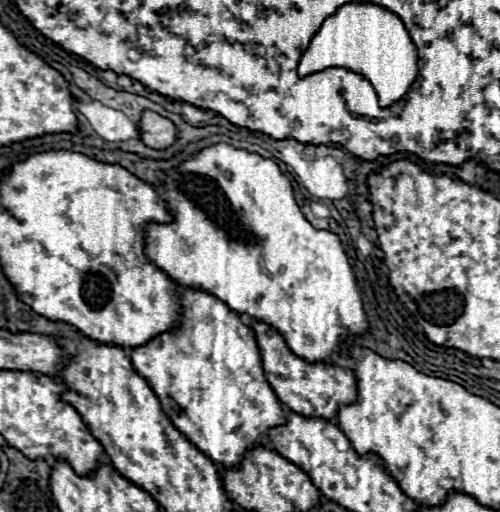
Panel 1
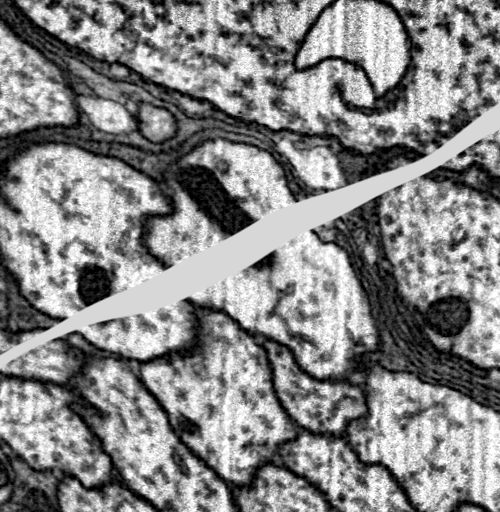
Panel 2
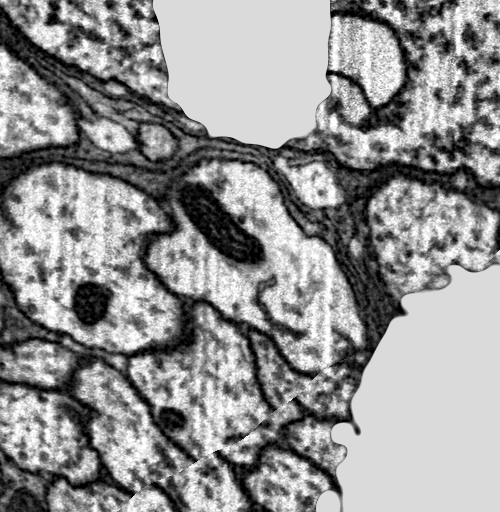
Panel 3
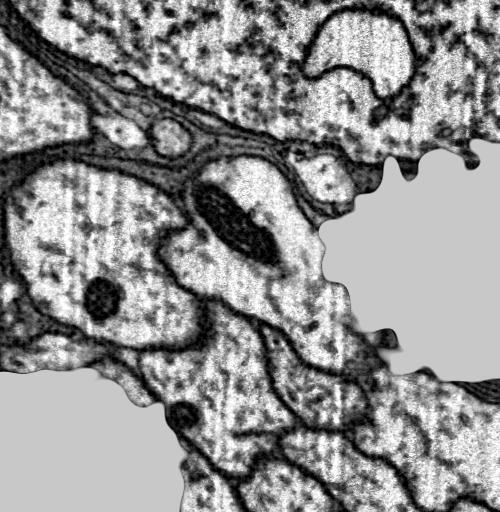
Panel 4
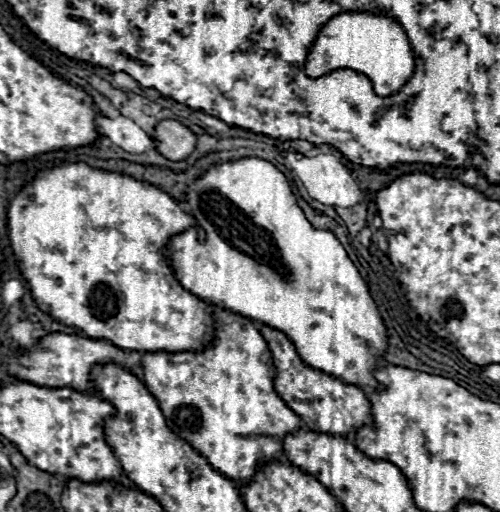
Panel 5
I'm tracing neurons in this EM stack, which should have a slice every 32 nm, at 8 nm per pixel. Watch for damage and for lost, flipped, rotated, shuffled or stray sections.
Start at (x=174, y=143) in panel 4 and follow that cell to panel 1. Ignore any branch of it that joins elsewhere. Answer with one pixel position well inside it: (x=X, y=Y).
(x=158, y=133)

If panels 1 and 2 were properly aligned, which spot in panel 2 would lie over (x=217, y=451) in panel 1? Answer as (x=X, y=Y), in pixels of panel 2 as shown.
(x=225, y=467)

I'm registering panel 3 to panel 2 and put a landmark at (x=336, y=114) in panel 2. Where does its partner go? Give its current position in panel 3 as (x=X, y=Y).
(x=332, y=130)

